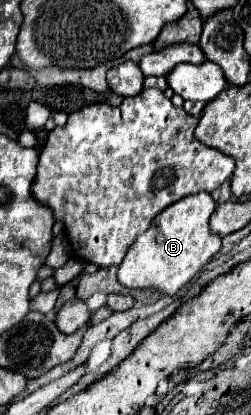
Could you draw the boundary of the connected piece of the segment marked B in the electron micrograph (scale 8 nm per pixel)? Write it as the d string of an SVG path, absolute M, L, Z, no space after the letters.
M197 192L159 212L159 216L151 222L151 228L137 236L125 260L121 262L119 282L131 290L145 288L175 296L221 250L221 236L209 230L209 218L215 206L217 204L213 202L211 194Z

